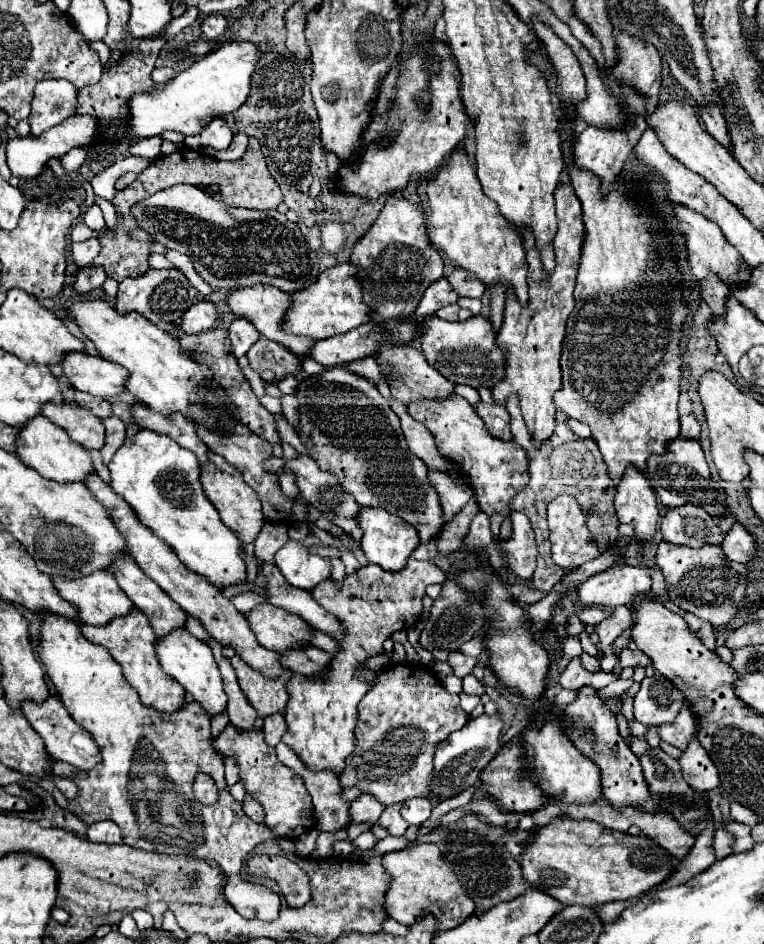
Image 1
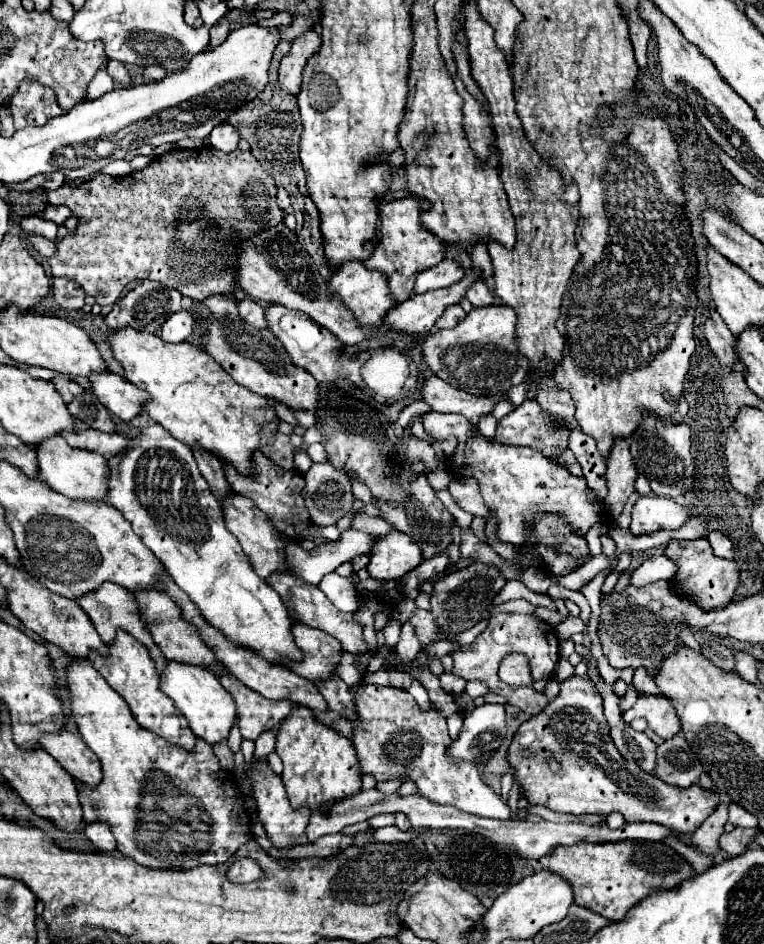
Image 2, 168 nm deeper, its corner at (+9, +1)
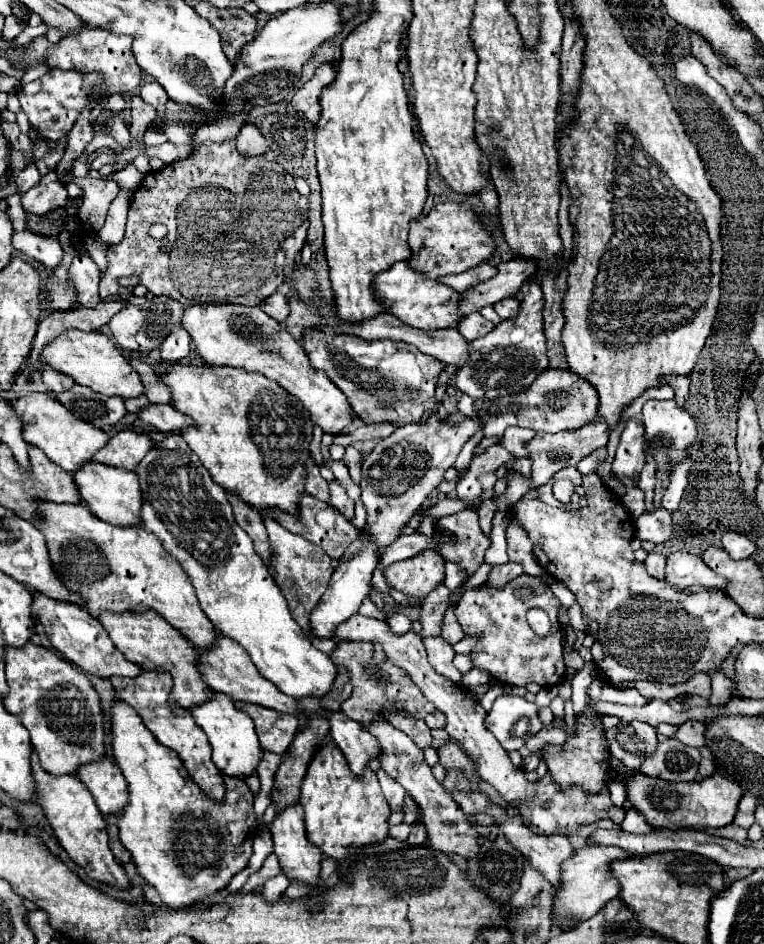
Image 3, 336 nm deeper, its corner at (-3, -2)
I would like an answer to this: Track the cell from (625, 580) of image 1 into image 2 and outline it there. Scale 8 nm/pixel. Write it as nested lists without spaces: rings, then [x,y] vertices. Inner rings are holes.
[[[649,556],[643,560],[643,564],[639,568],[635,568],[631,572],[631,586],[645,586],[657,580],[669,580],[673,578],[677,572],[677,566],[667,558],[667,556]]]

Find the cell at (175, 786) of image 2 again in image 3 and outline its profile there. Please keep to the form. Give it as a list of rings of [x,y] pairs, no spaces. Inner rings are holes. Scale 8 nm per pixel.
[[[115,701],[111,723],[113,755],[129,785],[129,805],[121,813],[105,817],[105,821],[119,827],[121,843],[131,853],[139,875],[157,889],[163,905],[171,909],[191,907],[195,903],[201,903],[205,897],[225,889],[231,879],[247,867],[253,853],[257,821],[253,813],[253,793],[249,791],[247,783],[241,779],[225,777],[227,795],[221,803],[217,803],[201,793],[201,789],[185,773],[185,767],[177,753],[161,745],[129,705],[125,705],[123,701]]]

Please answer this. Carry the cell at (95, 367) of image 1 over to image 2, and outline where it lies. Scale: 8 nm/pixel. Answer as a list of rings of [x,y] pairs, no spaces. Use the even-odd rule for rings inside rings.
[[[115,372],[89,374],[89,380],[97,400],[103,402],[105,408],[109,408],[115,416],[119,416],[125,422],[135,418],[141,410],[141,404],[149,398],[145,390],[139,390]]]

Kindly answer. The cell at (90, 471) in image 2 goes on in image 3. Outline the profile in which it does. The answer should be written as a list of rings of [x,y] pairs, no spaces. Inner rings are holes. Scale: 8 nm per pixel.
[[[89,463],[89,465],[83,465],[73,475],[73,479],[75,479],[87,507],[97,517],[101,517],[103,521],[109,521],[111,525],[125,525],[125,527],[139,525],[141,505],[145,499],[141,497],[139,481],[133,471],[125,471],[125,469],[117,469],[117,467],[109,467],[109,465],[101,465],[101,463]]]

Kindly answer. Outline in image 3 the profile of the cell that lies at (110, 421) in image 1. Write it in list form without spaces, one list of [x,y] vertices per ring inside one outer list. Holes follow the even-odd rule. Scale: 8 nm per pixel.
[[[73,385],[69,391],[57,393],[55,399],[71,409],[77,419],[83,419],[99,429],[113,427],[127,413],[121,397],[105,397],[81,385]]]

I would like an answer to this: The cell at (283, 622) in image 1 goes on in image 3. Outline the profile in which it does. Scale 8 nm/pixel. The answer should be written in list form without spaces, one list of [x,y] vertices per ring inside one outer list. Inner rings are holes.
[[[341,641],[337,643],[337,651],[331,657],[335,665],[345,663],[349,669],[351,681],[353,681],[353,695],[341,705],[341,711],[349,715],[353,721],[361,725],[369,725],[373,717],[385,717],[385,709],[393,709],[393,705],[401,705],[405,713],[417,715],[423,709],[421,703],[421,691],[413,681],[409,681],[409,675],[403,669],[397,669],[391,661],[381,661],[381,665],[373,663],[373,643],[363,643],[363,641]]]

